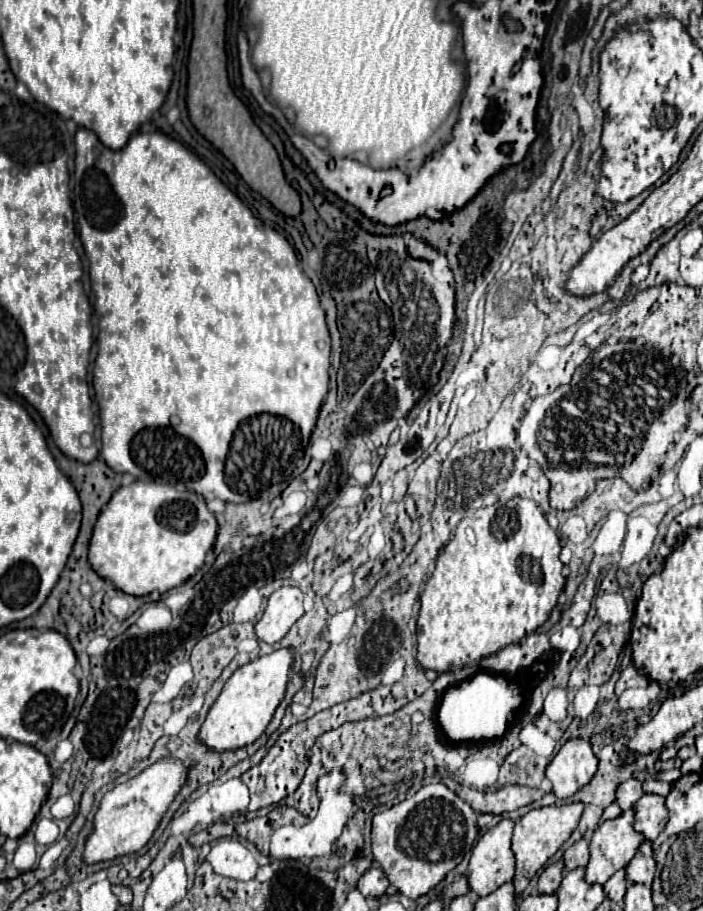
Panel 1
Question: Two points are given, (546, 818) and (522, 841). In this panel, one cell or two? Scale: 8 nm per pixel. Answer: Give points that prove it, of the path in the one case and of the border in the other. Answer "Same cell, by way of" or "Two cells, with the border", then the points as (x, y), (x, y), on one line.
Same cell, by way of (528, 824)

